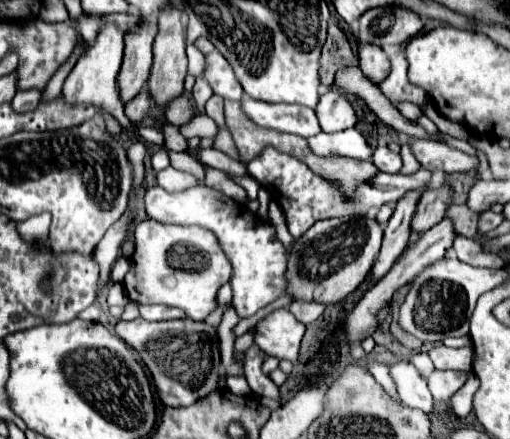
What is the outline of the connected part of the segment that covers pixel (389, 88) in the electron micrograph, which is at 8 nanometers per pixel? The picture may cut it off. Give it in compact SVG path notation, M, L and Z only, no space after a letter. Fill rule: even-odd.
M395 53L391 57L391 73L379 87L383 95L393 103L409 101L419 107L427 103L427 93L421 87L415 87L413 83L409 83L407 79L407 59L403 53Z

